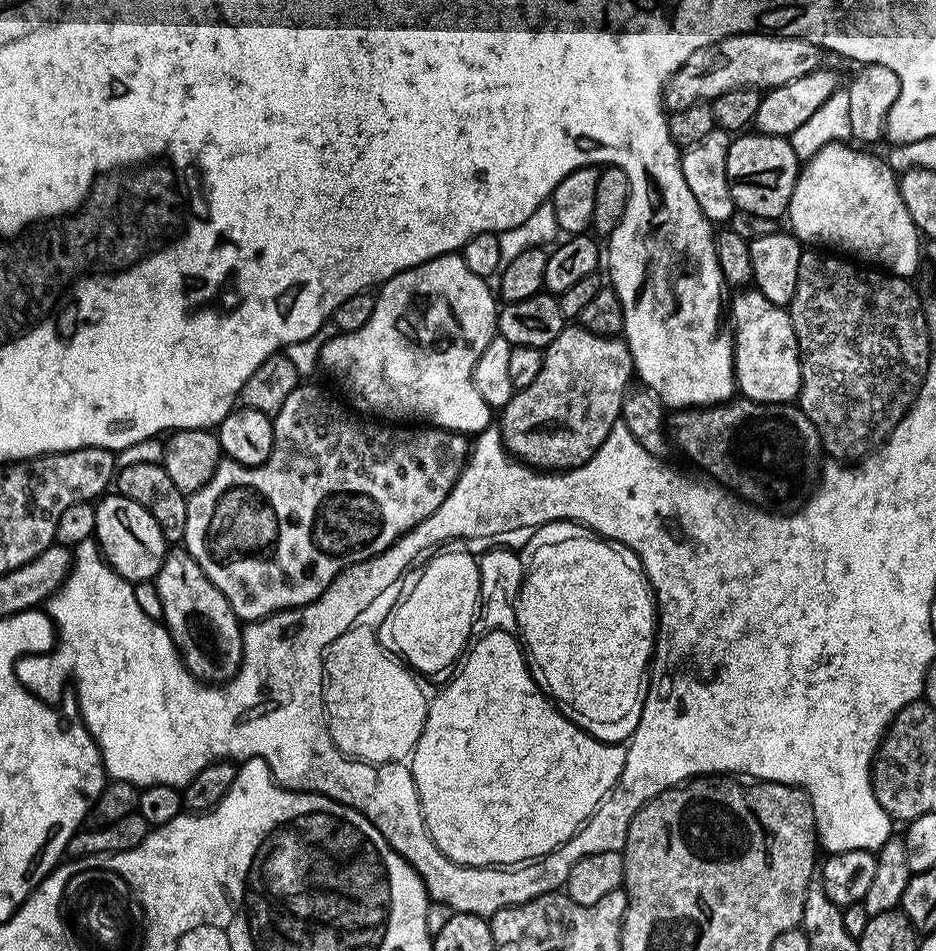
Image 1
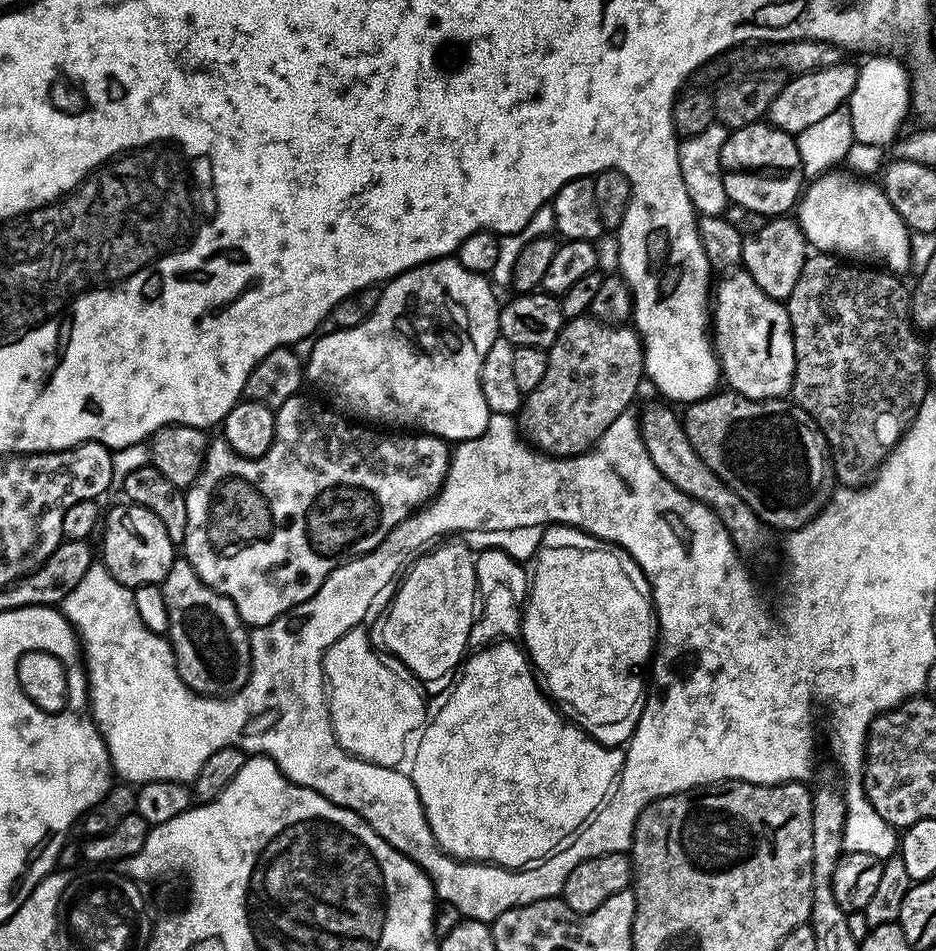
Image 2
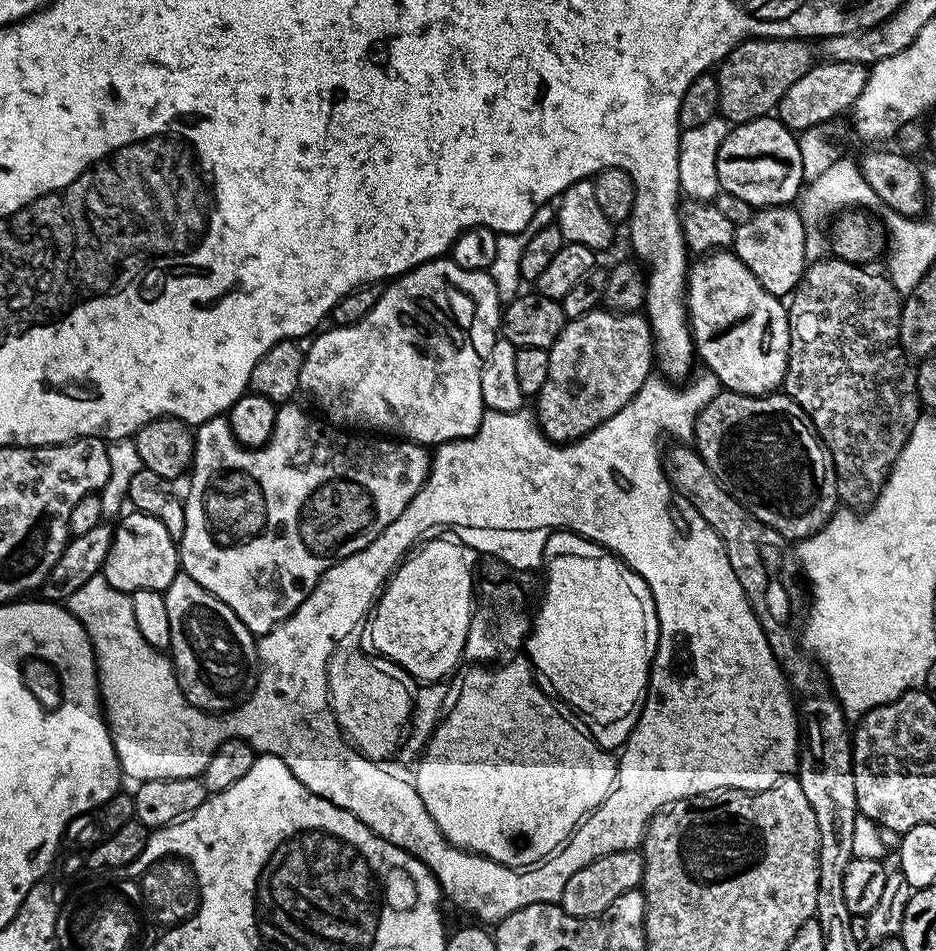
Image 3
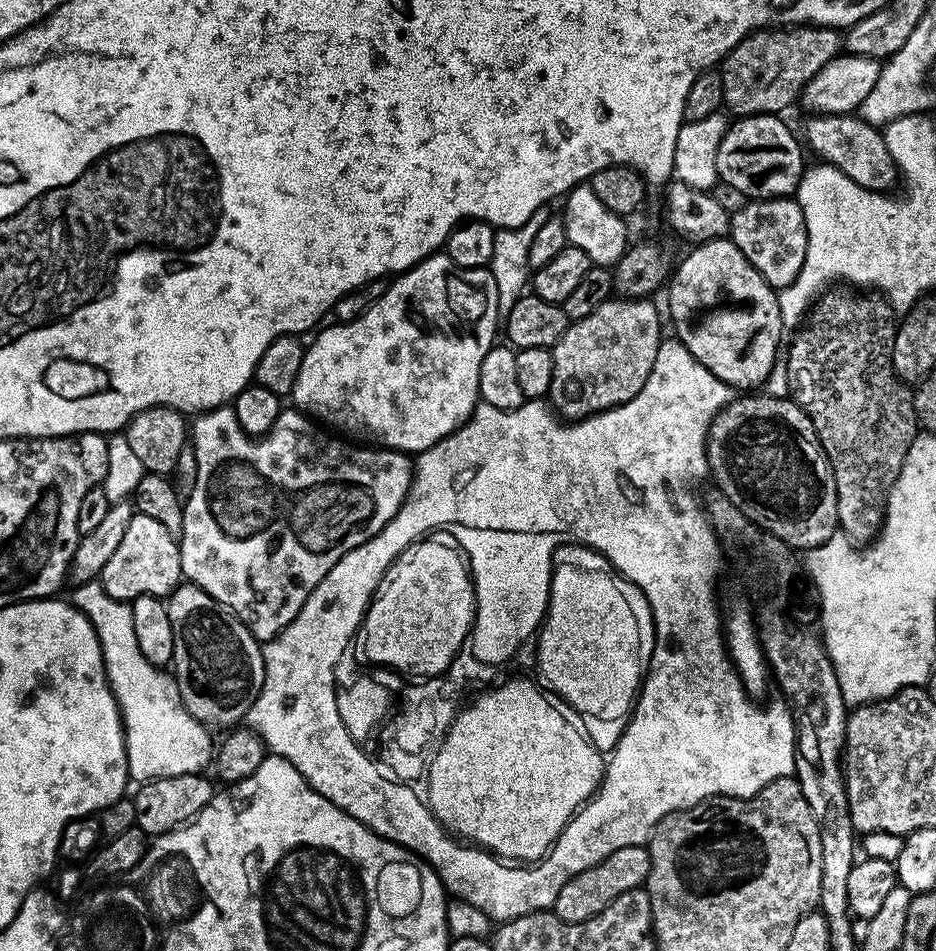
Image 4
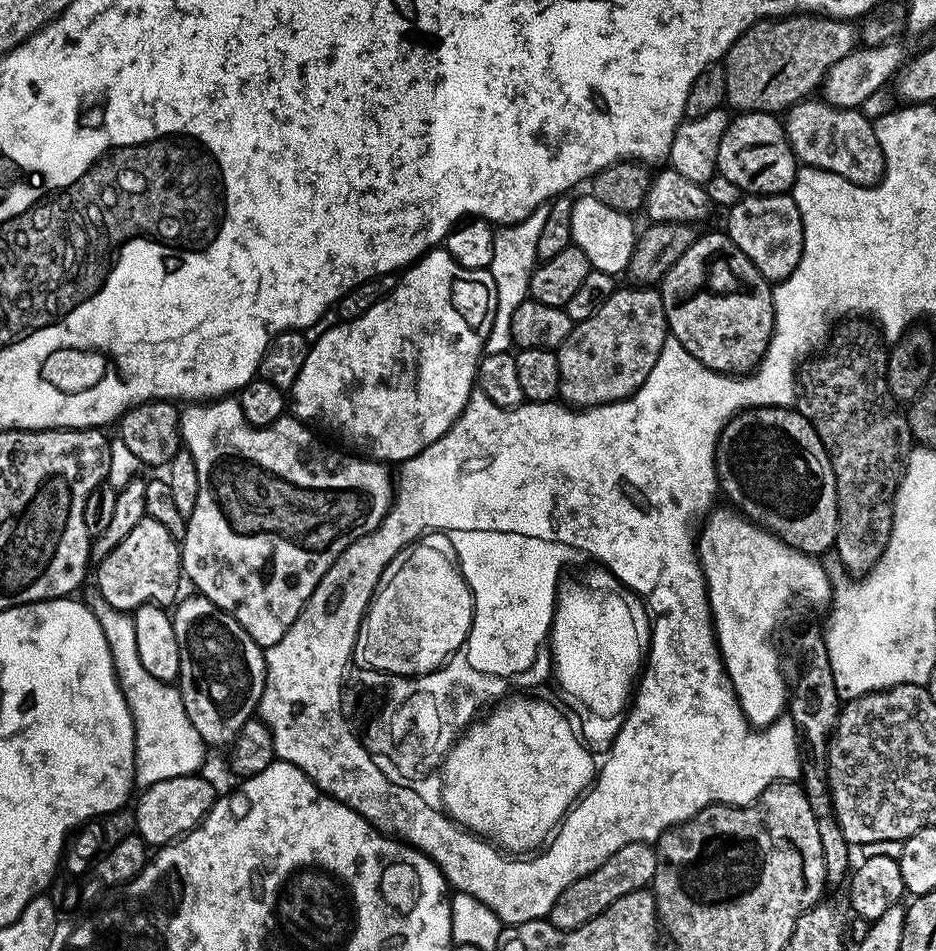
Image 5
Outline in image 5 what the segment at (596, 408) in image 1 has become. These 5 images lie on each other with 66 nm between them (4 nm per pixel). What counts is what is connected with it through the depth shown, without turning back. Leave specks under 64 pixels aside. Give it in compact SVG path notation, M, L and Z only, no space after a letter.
M624 286L615 292L590 318L575 321L572 332L556 352L560 375L559 399L576 410L597 408L599 404L613 404L633 396L646 382L658 354L662 354L664 341L669 339L668 319L659 291L652 286Z

